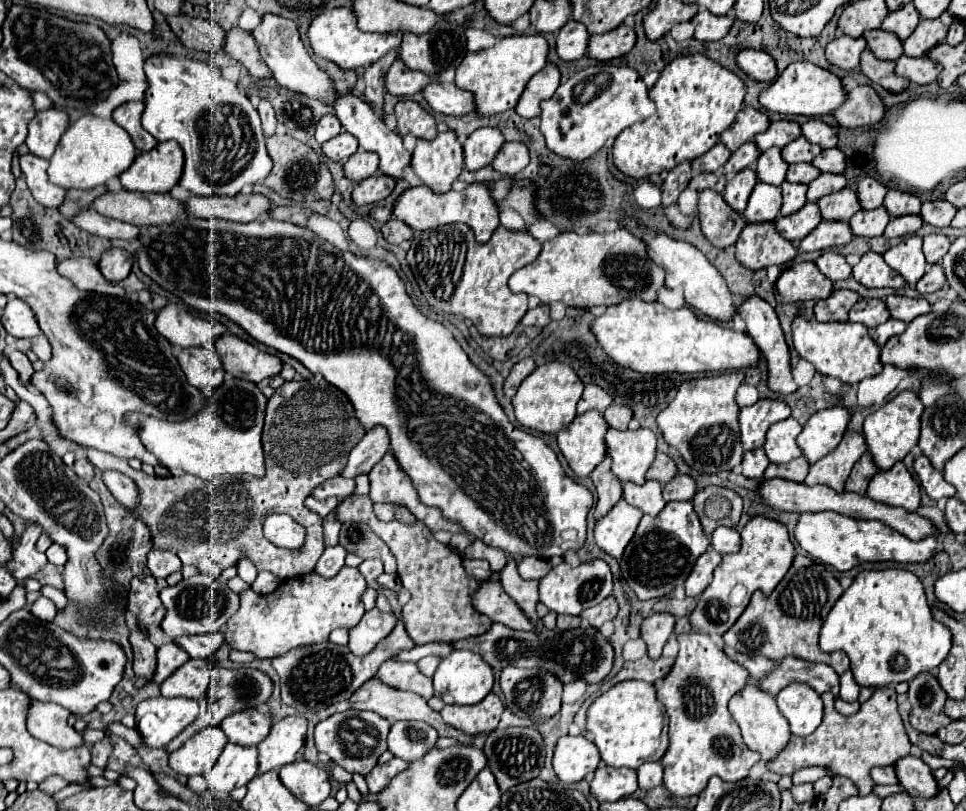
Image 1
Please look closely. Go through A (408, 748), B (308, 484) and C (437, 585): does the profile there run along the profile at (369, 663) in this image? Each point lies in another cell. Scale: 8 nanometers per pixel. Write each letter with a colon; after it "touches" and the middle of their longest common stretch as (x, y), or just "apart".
A: apart
B: apart
C: touches (407, 633)

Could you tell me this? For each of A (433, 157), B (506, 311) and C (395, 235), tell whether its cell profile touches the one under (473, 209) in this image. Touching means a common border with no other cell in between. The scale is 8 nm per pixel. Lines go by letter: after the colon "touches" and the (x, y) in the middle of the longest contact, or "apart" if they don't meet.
A: touches (435, 191)
B: touches (466, 225)
C: touches (404, 223)

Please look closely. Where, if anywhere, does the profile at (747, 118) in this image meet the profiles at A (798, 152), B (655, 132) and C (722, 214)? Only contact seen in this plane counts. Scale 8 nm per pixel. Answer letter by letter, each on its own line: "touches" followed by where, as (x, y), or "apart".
A: apart
B: touches (731, 123)
C: apart

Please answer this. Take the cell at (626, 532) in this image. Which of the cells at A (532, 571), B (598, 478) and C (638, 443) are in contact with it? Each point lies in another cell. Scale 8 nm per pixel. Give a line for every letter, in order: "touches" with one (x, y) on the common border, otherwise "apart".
A: apart
B: touches (610, 510)
C: apart

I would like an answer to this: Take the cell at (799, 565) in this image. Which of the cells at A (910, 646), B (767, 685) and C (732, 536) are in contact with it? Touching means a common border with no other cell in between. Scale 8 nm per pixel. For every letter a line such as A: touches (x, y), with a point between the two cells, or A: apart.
A: touches (820, 630)
B: touches (811, 661)
C: apart

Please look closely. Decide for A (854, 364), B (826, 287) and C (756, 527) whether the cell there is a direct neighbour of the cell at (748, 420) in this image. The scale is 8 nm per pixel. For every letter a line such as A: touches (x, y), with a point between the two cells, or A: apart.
A: apart
B: apart
C: apart

